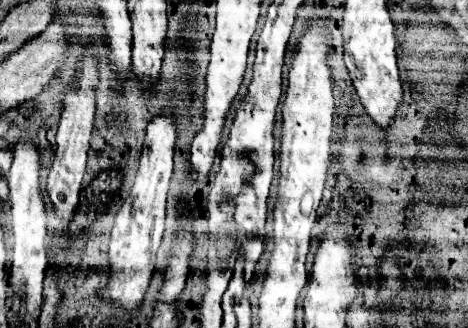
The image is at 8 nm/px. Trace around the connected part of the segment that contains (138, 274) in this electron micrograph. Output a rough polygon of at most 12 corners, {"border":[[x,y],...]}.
{"border":[[176,114],[146,128],[108,250],[102,296],[140,304],[156,268]]}

